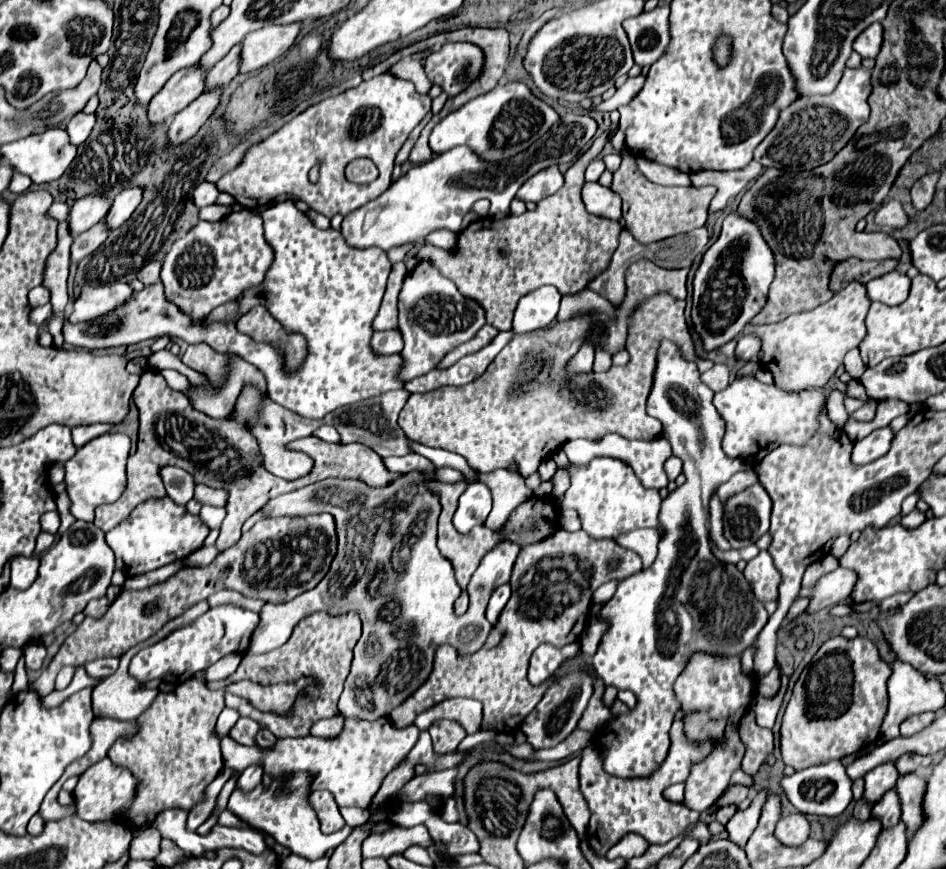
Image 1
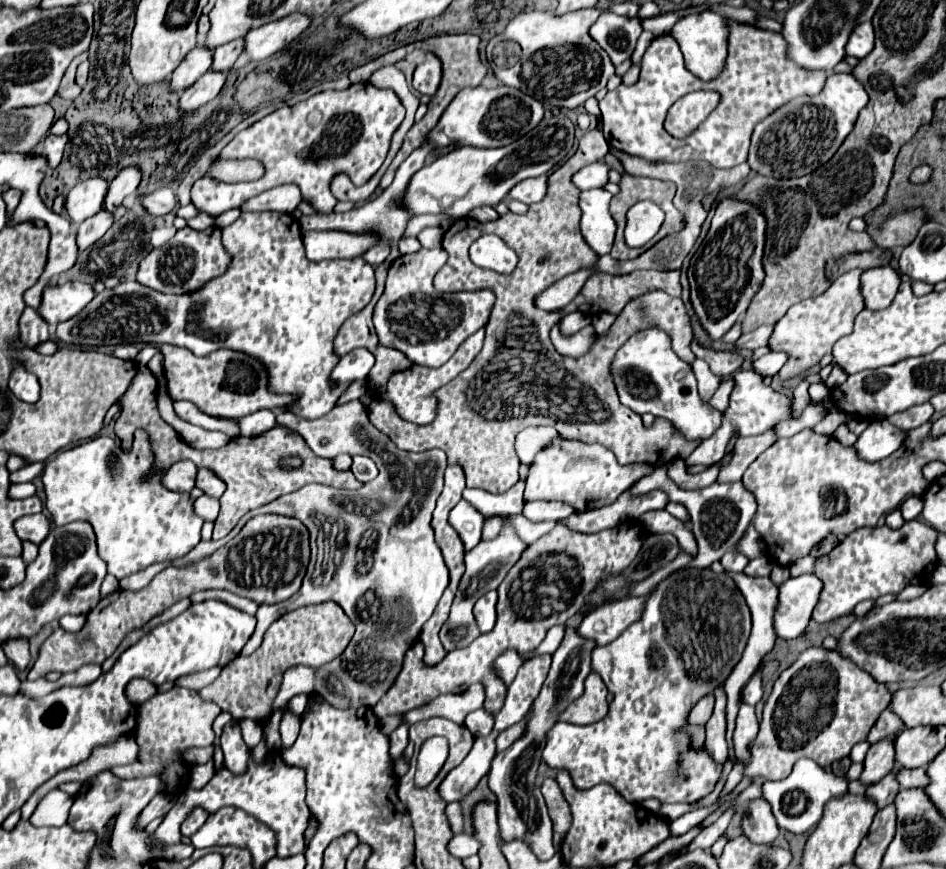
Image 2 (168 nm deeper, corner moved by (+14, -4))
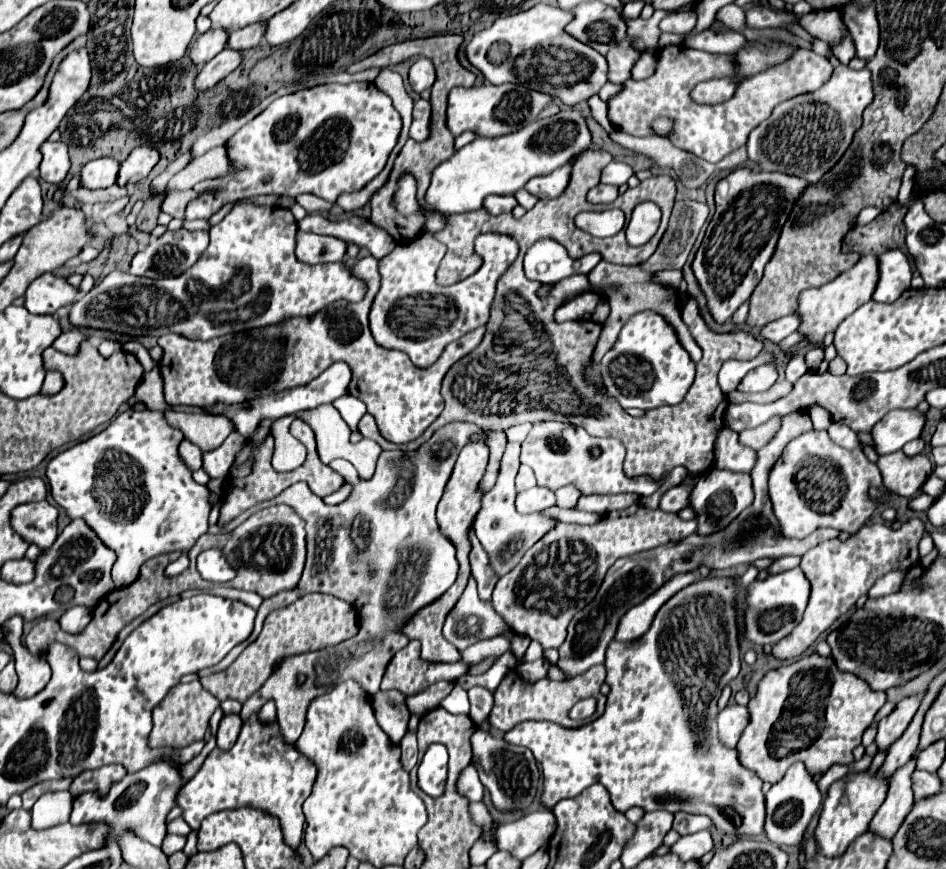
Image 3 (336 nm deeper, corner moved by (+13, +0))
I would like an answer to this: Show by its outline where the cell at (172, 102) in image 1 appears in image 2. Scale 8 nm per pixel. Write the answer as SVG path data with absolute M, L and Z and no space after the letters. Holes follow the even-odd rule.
M195 46L171 74L171 88L175 88L175 92L189 88L211 68L211 62L213 62L213 50L205 46Z

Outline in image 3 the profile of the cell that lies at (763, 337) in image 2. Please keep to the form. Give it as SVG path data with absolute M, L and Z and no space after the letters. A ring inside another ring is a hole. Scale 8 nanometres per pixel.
M790 314L786 318L778 318L772 324L764 326L760 330L760 336L770 340L770 342L780 342L780 340L784 340L788 334L792 334L798 328L796 324L800 324L800 318L792 318L792 314Z

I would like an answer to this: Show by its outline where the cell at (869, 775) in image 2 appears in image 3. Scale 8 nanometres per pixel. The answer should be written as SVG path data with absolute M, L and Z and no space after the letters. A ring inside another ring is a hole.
M916 696L904 698L902 702L898 702L896 710L878 724L878 734L876 734L878 750L890 748L890 744L894 740L898 740L898 736L902 736L902 732L908 728L910 720L914 718L914 712L918 710L918 704L920 704L920 700Z

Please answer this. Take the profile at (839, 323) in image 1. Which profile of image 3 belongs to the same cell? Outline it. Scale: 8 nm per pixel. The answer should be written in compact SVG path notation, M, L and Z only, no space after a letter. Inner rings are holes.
M862 256L850 270L844 270L836 280L820 288L804 290L798 298L798 308L796 308L796 314L800 316L800 326L796 332L802 334L808 344L820 346L826 334L836 332L842 320L846 320L858 306L866 304L872 298L876 282L878 282L878 258Z

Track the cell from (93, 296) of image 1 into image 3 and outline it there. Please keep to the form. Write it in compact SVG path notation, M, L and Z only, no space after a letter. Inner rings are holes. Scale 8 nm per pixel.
M42 274L26 290L26 308L32 314L54 314L58 308L68 306L76 300L78 288L68 284L66 278L54 274Z

